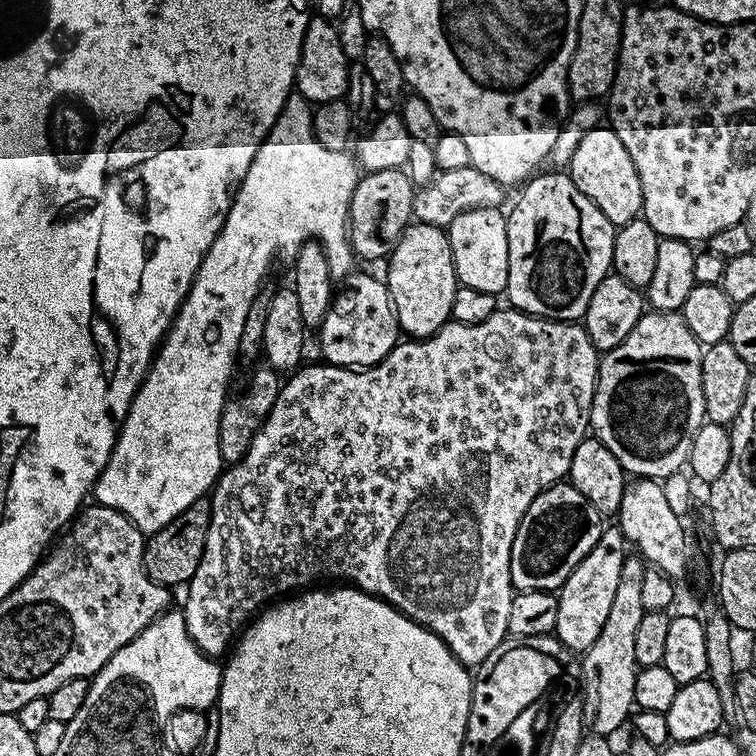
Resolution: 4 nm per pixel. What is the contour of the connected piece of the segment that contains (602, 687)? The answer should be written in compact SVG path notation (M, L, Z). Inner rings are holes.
M625 555L618 591L614 593L610 614L606 614L602 634L594 638L594 646L590 646L580 660L578 699L582 702L585 725L597 736L611 737L612 732L618 731L627 720L629 723L634 712L634 682L638 671L634 658L634 634L645 614L642 606L645 567L645 561L639 555Z

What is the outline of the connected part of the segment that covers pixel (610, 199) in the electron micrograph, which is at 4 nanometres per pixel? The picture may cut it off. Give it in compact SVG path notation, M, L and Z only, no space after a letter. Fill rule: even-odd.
M597 126L585 131L574 151L570 175L578 190L582 190L582 194L586 194L586 198L606 214L613 226L625 224L641 215L642 182L638 182L638 170L634 170L634 161L611 126Z

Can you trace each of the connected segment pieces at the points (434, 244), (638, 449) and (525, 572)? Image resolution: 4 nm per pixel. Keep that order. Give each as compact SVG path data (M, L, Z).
M413 222L402 234L402 238L394 246L391 256L387 257L388 297L392 300L392 309L396 312L396 323L401 333L412 338L423 338L434 335L441 326L452 320L454 294L458 287L454 258L450 254L450 242L445 229L435 228L429 224Z
M648 310L641 316L640 321L636 323L634 330L630 330L630 334L626 334L626 338L621 344L614 346L609 352L605 352L601 355L600 373L596 375L596 389L594 390L594 398L592 399L590 428L594 433L595 439L602 441L606 446L606 450L610 450L610 454L614 454L614 458L618 458L618 462L624 467L625 473L631 474L636 478L663 482L668 476L681 471L681 469L687 465L694 434L698 434L698 430L706 422L704 399L702 398L703 353L704 348L698 342L698 338L694 338L694 334L690 334L690 326L686 326L684 317L680 312L658 312L655 310Z
M570 482L553 484L552 487L544 489L530 502L530 510L522 518L518 530L514 534L514 546L510 550L510 578L512 579L513 589L521 592L533 592L542 590L543 592L556 592L564 587L566 578L574 574L574 570L594 550L602 531L602 517L582 494Z

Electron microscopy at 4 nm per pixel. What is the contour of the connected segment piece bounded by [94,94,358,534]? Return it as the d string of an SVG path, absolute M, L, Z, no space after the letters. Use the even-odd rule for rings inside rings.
M299 94L288 96L284 103L284 109L280 111L280 117L274 122L274 126L268 132L267 138L256 149L254 162L250 162L250 170L246 170L246 178L232 197L232 205L226 214L222 230L218 234L218 238L214 238L210 250L204 256L202 266L198 266L198 274L194 278L194 282L190 286L182 306L176 312L176 319L173 320L172 327L168 329L168 335L164 337L156 355L152 358L152 367L148 369L147 376L140 383L140 389L137 390L130 410L120 426L120 431L116 434L114 450L110 454L102 474L96 480L94 489L95 503L118 510L126 518L130 518L130 522L134 522L134 526L139 532L151 534L162 530L162 526L166 526L171 520L178 518L178 514L182 514L182 510L189 508L194 501L207 497L216 481L220 478L222 461L218 454L218 422L224 409L225 399L229 395L228 379L232 376L232 363L237 363L238 360L239 339L245 325L246 314L249 313L250 302L254 300L264 280L271 273L268 271L272 268L272 259L276 255L288 256L288 258L295 257L305 242L314 239L324 245L324 253L328 259L328 265L333 277L343 278L353 271L354 264L352 264L352 260L354 261L354 253L352 245L348 242L348 211L350 210L350 198L356 189L358 165L348 152L326 150L326 146L322 146L322 142L318 142L314 138L312 133L313 111L313 105L305 96Z

